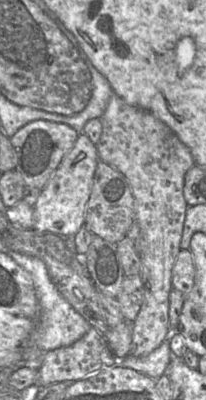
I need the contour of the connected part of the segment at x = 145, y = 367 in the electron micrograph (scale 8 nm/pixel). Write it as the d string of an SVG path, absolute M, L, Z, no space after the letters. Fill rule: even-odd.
M164 340L150 354L143 357L128 356L119 359L118 366L128 367L145 374L152 379L166 375L167 367L172 359L169 340Z

